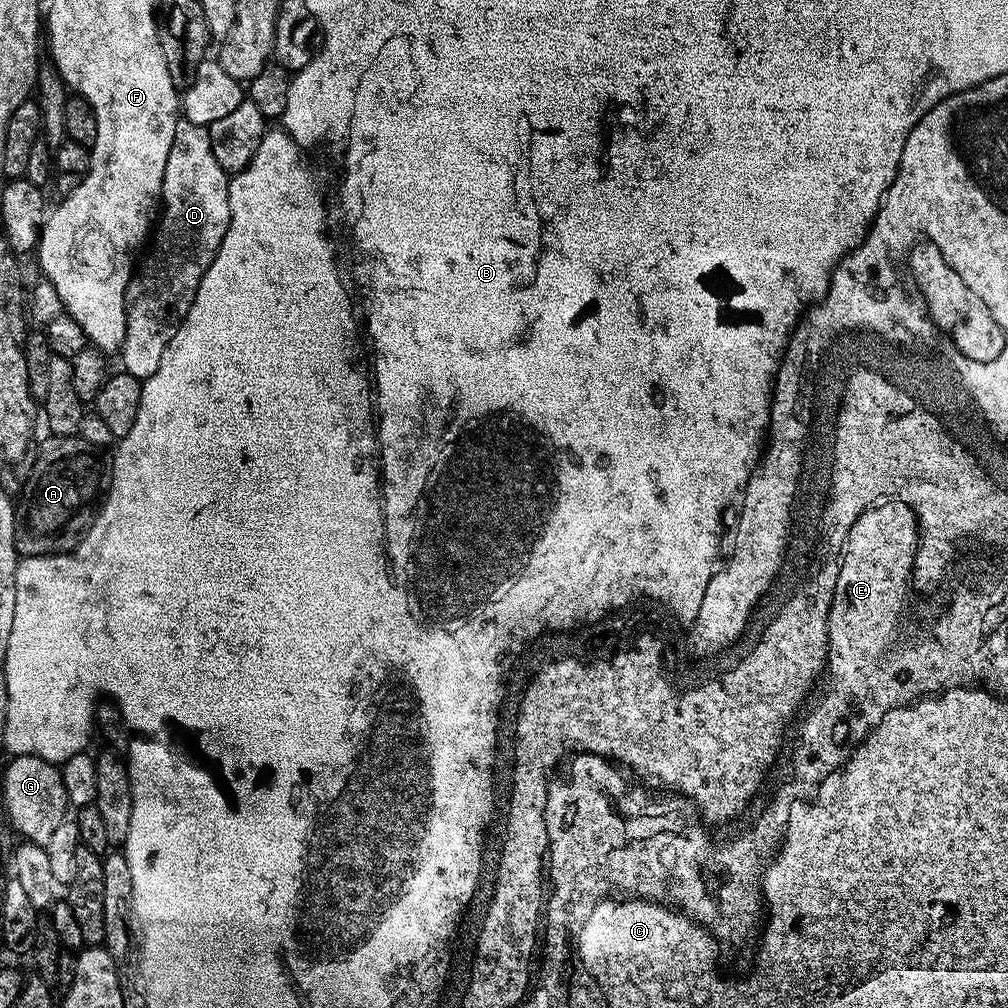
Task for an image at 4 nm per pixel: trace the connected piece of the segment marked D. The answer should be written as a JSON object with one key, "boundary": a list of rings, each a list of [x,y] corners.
{"boundary":[[[181,123],[174,134],[170,154],[166,158],[166,174],[162,178],[160,191],[162,211],[154,228],[156,245],[143,253],[138,267],[133,271],[132,280],[128,283],[124,299],[125,334],[123,342],[120,343],[118,359],[124,363],[121,364],[123,371],[129,372],[135,380],[148,380],[150,374],[158,370],[170,338],[174,338],[178,326],[186,318],[198,294],[198,286],[206,270],[214,262],[222,246],[222,238],[226,238],[226,230],[230,226],[229,179],[229,173],[224,171],[218,158],[214,158],[207,127],[202,124]]]}

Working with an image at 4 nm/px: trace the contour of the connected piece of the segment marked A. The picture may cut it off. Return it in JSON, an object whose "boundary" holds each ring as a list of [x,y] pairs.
{"boundary":[[[79,434],[74,436],[53,436],[49,435],[47,437],[48,440],[39,441],[38,447],[34,452],[34,459],[32,461],[32,469],[30,470],[30,474],[28,475],[28,481],[24,483],[22,486],[22,491],[18,496],[18,503],[16,504],[16,551],[19,553],[21,557],[26,556],[61,556],[64,552],[72,552],[79,546],[81,540],[84,538],[85,529],[91,525],[94,519],[94,513],[98,508],[98,501],[101,499],[102,492],[101,489],[105,487],[106,484],[106,460],[104,464],[104,460],[99,451],[90,446],[88,442],[83,440]]]}

